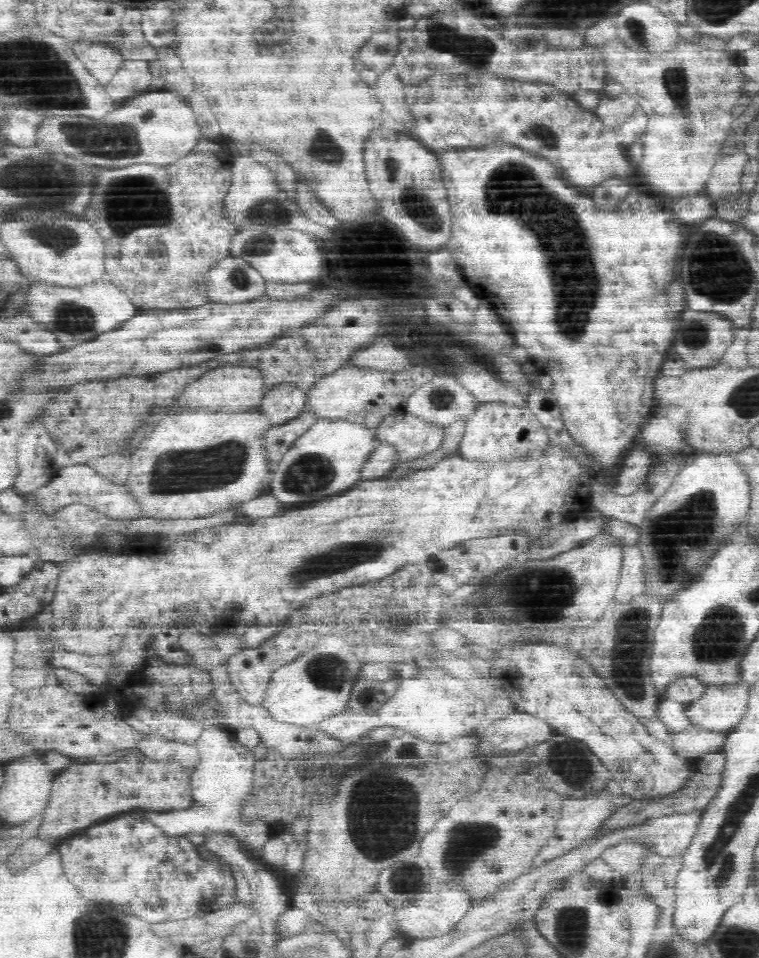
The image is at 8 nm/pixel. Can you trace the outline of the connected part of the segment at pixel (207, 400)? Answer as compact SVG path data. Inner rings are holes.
M224 364L216 367L212 372L198 378L194 384L186 388L186 392L180 396L186 404L202 406L202 408L252 408L261 404L262 398L268 392L263 383L259 369L244 364Z

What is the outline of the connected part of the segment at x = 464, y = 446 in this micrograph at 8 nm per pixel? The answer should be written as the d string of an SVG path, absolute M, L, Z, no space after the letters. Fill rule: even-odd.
M482 402L474 406L467 416L462 436L456 442L456 451L464 458L476 460L512 460L524 456L532 447L541 447L554 437L546 428L538 424L536 417L526 408L507 403Z

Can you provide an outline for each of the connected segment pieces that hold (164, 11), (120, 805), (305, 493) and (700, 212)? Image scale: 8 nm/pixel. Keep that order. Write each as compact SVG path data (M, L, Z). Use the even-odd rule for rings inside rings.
M158 1L152 8L146 8L142 14L141 24L145 41L156 50L173 45L170 38L170 7L164 1Z
M132 749L108 761L61 761L60 773L52 786L52 798L43 810L42 838L65 838L81 829L110 821L122 812L168 812L192 804L192 768L180 762L154 762L146 753Z
M319 418L278 460L274 468L276 476L272 480L272 494L294 508L312 506L326 496L338 496L348 492L362 482L364 464L370 460L372 452L380 446L379 436L372 428L356 424L344 418Z
M706 193L690 194L690 196L682 196L680 200L676 200L672 204L667 204L667 210L670 210L678 222L688 222L683 226L693 226L704 220L705 217L715 216L714 212L719 212L712 206L710 200Z

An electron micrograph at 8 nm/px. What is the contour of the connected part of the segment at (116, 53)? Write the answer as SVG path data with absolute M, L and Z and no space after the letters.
M90 40L72 41L73 54L78 56L90 74L100 82L108 84L110 78L118 72L118 58L122 58L122 49L114 48L114 42L90 42Z

